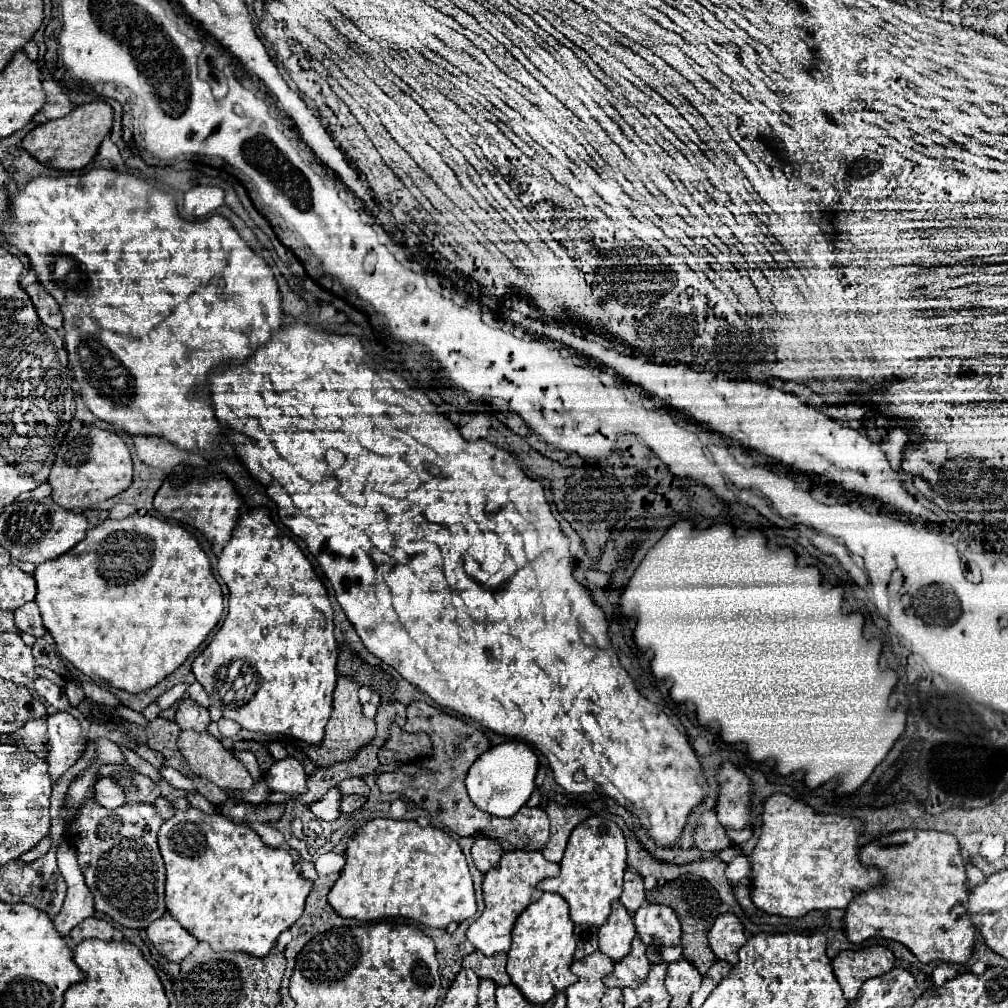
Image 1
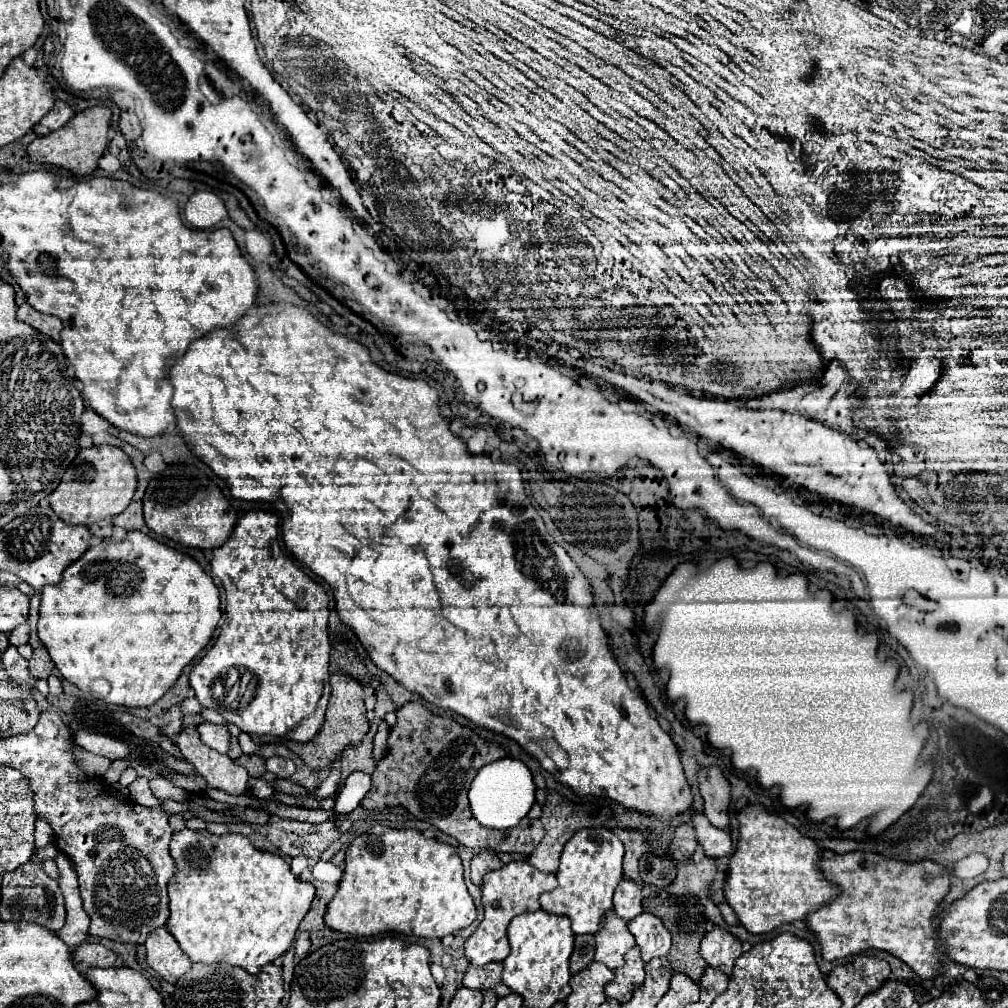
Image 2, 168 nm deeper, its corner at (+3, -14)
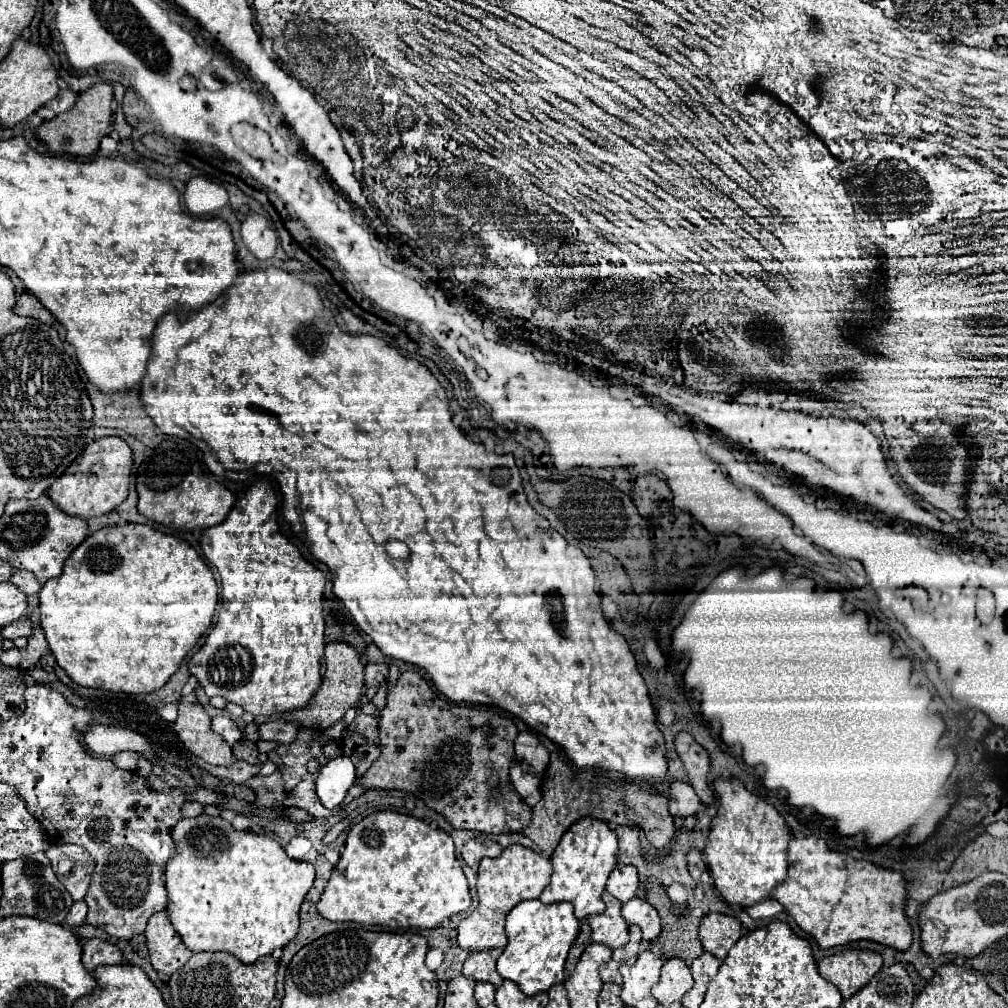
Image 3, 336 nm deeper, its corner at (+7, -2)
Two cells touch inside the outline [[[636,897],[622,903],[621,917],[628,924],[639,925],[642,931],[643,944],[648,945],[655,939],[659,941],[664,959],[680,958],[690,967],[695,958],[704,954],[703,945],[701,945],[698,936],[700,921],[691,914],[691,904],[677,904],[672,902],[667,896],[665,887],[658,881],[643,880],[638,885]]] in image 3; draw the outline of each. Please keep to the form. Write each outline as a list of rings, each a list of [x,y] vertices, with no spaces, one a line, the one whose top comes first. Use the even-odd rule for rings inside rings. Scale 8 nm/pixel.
[[[643,880],[638,886],[639,890],[636,892],[636,897],[651,904],[660,916],[661,933],[656,940],[659,941],[658,945],[661,946],[661,952],[663,952],[664,959],[680,958],[687,963],[687,967],[690,967],[690,964],[695,961],[695,958],[704,954],[703,945],[701,945],[698,936],[700,921],[691,914],[691,904],[684,905],[672,902],[669,896],[667,896],[665,887],[658,881],[651,882]]]
[[[634,897],[622,903],[621,917],[628,924],[639,925],[645,945],[654,941],[661,933],[661,920],[657,910],[641,898]]]

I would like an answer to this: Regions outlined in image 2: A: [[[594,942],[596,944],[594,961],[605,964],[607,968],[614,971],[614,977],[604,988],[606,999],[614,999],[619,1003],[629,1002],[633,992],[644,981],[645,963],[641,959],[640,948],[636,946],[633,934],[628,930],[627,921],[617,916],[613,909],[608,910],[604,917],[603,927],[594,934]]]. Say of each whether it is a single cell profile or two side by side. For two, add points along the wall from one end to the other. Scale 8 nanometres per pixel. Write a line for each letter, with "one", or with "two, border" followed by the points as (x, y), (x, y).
A: two, border (635, 946), (623, 956), (624, 961), (622, 964), (613, 970)

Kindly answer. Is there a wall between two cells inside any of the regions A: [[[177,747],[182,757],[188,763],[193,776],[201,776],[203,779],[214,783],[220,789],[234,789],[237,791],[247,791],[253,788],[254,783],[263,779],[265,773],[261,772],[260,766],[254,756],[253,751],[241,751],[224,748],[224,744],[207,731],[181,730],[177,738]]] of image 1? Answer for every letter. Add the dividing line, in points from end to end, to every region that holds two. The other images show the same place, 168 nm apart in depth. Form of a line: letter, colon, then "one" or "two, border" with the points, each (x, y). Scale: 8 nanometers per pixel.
A: two, border (230, 750), (243, 764), (255, 782)

